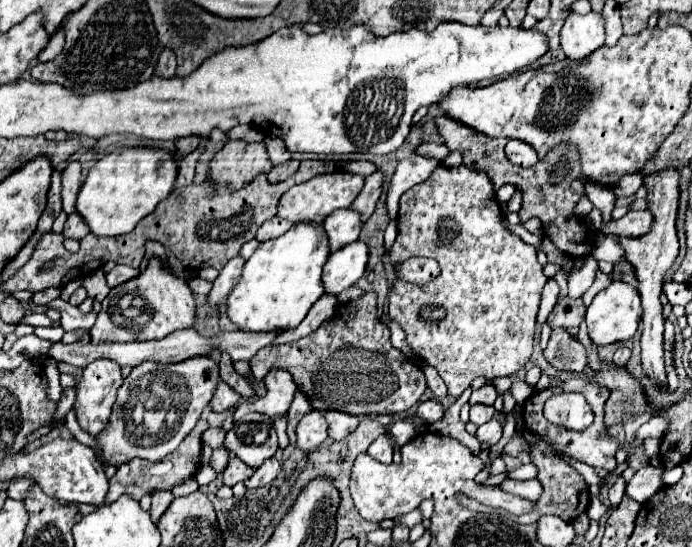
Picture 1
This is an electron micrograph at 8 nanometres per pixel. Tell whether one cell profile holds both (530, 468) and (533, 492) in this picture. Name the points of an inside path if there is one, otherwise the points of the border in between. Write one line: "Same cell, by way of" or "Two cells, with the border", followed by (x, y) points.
Two cells, with the border (509, 479), (520, 480), (520, 482), (523, 482), (523, 480), (533, 480), (533, 478), (536, 478)

